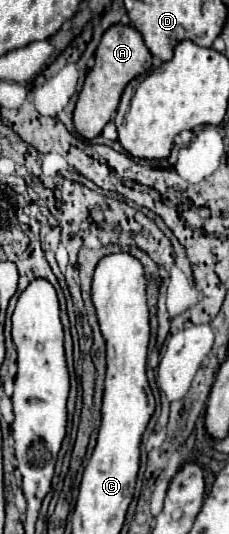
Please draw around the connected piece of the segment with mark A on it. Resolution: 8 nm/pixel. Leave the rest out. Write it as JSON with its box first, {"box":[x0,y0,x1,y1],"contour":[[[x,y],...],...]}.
{"box":[73,25,151,139],"contour":[[[113,25],[111,29],[107,29],[95,51],[95,65],[87,73],[85,85],[79,93],[73,111],[73,123],[77,133],[85,139],[95,139],[101,133],[101,129],[113,119],[127,83],[135,79],[139,73],[149,71],[151,71],[151,53],[145,47],[139,31],[129,25]]]}

